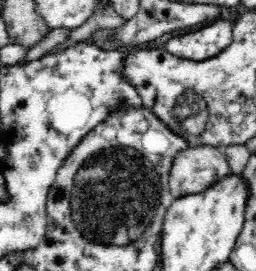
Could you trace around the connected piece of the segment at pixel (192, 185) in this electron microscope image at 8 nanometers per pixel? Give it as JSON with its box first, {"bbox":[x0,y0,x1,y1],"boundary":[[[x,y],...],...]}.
{"bbox":[169,145,231,199],"boundary":[[[190,145],[174,157],[169,191],[174,199],[201,193],[230,173],[231,168],[222,148]]]}

